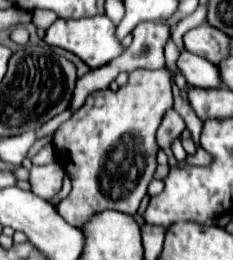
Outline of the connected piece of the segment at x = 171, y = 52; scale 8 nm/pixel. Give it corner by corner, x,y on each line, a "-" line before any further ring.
172,38
168,40
168,44
166,44
166,48
164,48
164,50
166,50
166,66
168,66
174,74
178,74
180,70
176,68
176,56
180,56
180,50
178,50
178,46
174,44
174,40
172,40

